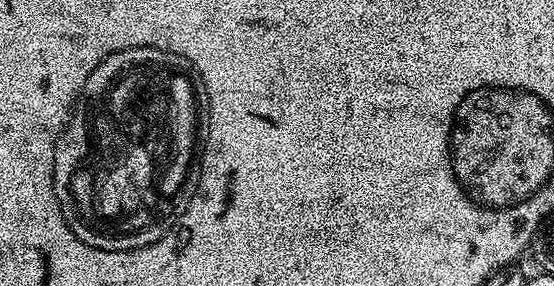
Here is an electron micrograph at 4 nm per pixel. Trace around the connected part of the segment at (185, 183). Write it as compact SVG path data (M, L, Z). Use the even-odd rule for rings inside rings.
M128 47L107 56L94 69L91 77L87 77L79 106L61 132L57 147L53 149L53 163L49 163L49 191L53 191L53 203L57 203L57 215L61 215L65 231L69 231L69 235L77 235L77 243L81 243L81 247L89 247L89 251L105 251L105 255L133 255L133 251L149 251L149 247L157 247L161 239L169 239L169 235L181 227L181 219L193 211L193 199L197 199L201 179L205 179L205 146L199 145L199 135L197 139L200 127L202 130L203 99L199 94L199 80L196 71L185 60L170 51L160 51L158 47ZM76 191L81 195L97 195L97 207L93 203L85 208L69 207L68 199Z

